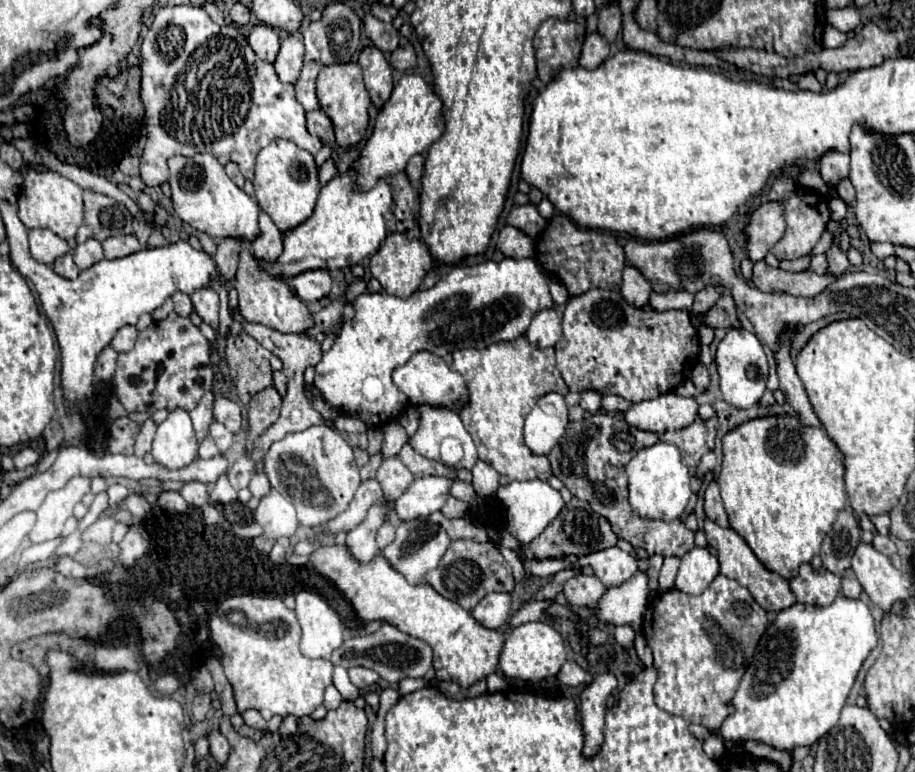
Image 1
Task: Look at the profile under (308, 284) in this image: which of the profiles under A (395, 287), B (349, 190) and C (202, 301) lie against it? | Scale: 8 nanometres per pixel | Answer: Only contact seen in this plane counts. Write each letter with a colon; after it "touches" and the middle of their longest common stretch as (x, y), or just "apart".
A: apart
B: touches (309, 270)
C: apart

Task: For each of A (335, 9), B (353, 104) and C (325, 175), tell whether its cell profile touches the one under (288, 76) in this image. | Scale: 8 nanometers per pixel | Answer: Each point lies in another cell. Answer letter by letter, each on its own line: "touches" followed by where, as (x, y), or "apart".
A: touches (304, 50)
B: apart
C: apart

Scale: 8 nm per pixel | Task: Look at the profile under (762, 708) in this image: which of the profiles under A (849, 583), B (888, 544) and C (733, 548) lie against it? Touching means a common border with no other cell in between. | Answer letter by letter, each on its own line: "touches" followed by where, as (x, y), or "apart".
A: touches (850, 597)
B: apart
C: touches (786, 607)

